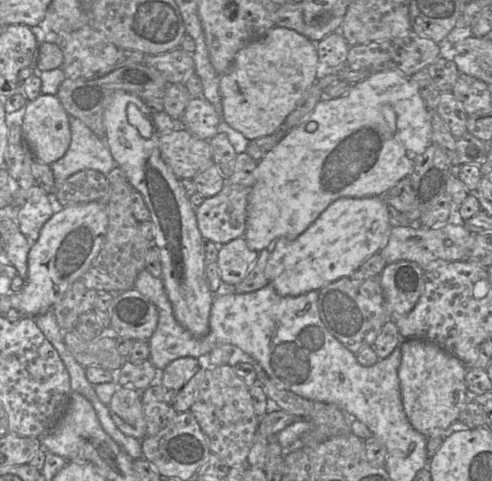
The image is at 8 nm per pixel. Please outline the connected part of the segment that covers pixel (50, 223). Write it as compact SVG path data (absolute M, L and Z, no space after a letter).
M106 202L65 206L43 225L28 254L28 275L17 293L10 293L11 306L24 316L34 317L52 309L72 284L92 266L108 227Z

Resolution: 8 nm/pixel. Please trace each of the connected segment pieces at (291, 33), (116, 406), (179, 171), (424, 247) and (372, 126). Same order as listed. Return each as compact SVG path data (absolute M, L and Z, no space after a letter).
M273 27L262 37L242 47L235 54L226 73L221 75L219 92L225 121L249 140L274 133L316 82L318 63L316 43L292 29Z
M118 386L108 407L113 421L124 434L138 440L146 437L141 391L131 386Z
M176 130L159 137L163 161L178 179L192 179L214 164L209 141L187 130Z
M445 223L432 228L419 225L392 226L387 244L378 253L386 264L412 261L416 262L425 271L426 266L436 260L465 260L473 245L473 234L463 224Z
M399 70L371 74L348 93L321 99L312 112L257 162L255 183L250 188L244 238L250 249L260 252L279 238L295 239L335 200L342 197L382 196L413 170L417 155L431 143L431 115L416 82Z

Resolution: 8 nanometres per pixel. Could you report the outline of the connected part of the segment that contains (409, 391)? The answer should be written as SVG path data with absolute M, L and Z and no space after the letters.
M402 339L398 369L402 404L410 424L425 437L447 436L447 430L458 421L461 410L470 400L466 387L467 366L454 354L425 339Z

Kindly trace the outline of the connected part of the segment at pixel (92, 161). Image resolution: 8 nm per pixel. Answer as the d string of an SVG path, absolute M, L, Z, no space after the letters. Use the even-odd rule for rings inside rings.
M69 116L71 141L66 153L50 164L57 191L71 175L86 169L106 175L117 165L105 140L98 138L91 129L76 117Z

